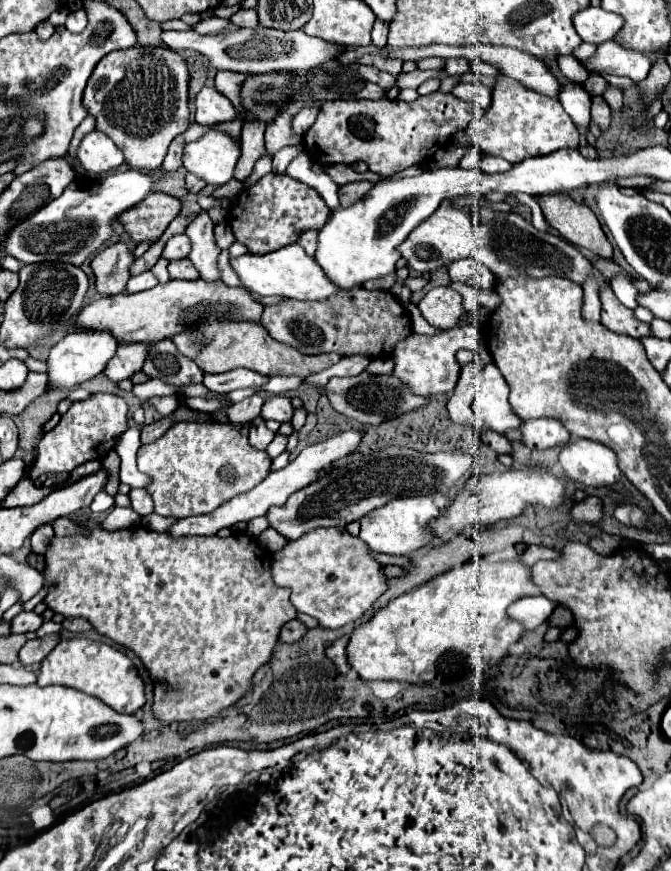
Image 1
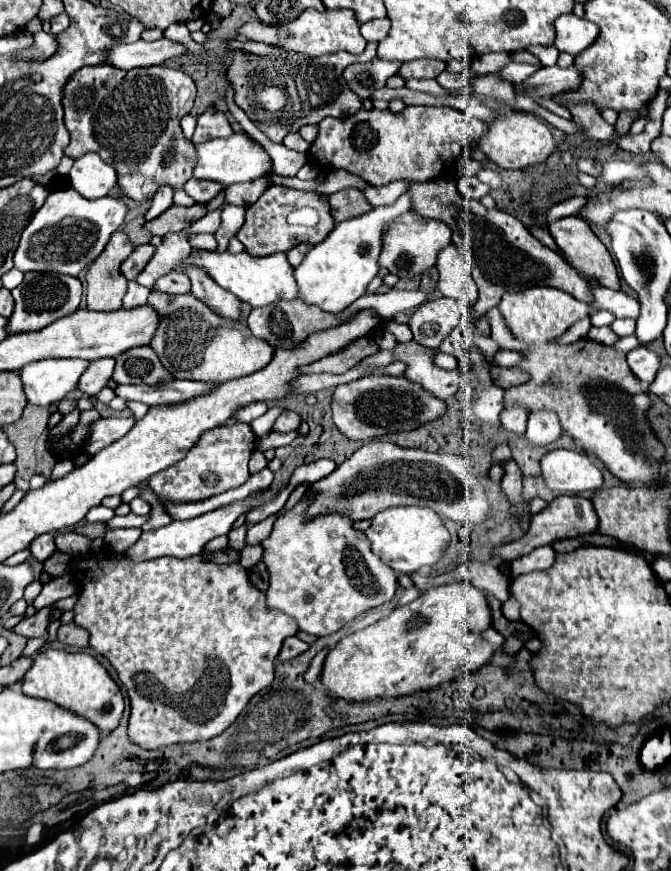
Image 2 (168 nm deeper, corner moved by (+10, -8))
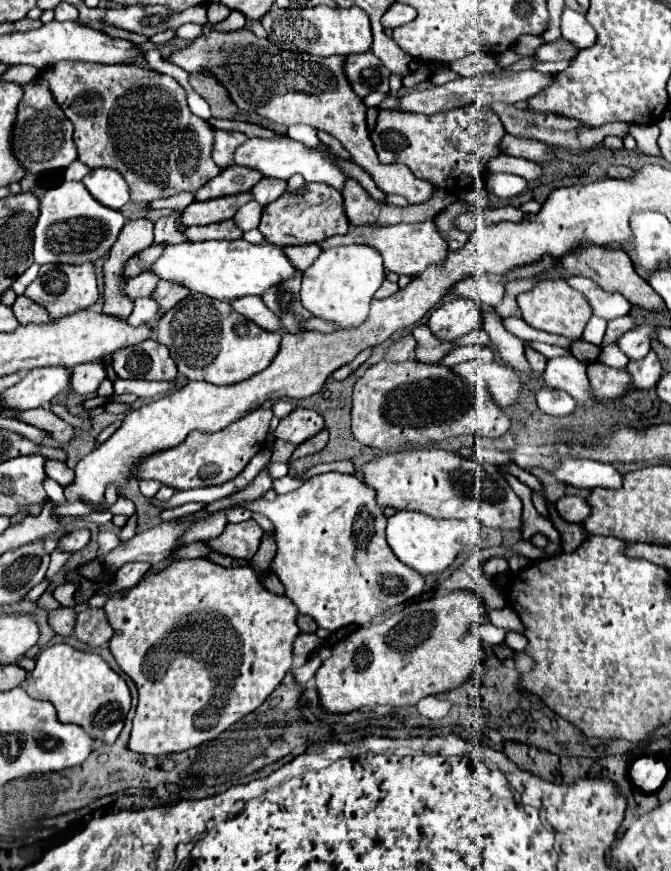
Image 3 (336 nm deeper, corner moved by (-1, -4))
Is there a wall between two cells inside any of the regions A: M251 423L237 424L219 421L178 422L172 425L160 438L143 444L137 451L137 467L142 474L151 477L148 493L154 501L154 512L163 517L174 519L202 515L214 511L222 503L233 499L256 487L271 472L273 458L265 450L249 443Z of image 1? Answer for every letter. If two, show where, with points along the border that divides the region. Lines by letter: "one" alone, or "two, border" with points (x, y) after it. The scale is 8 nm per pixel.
A: one

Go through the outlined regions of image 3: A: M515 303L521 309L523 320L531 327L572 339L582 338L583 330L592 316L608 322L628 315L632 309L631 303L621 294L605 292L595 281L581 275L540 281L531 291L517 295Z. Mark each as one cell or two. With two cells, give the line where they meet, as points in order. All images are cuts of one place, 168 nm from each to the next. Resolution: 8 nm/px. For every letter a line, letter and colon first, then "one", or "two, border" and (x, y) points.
A: two, border (565, 278), (564, 280), (586, 301), (592, 315)

